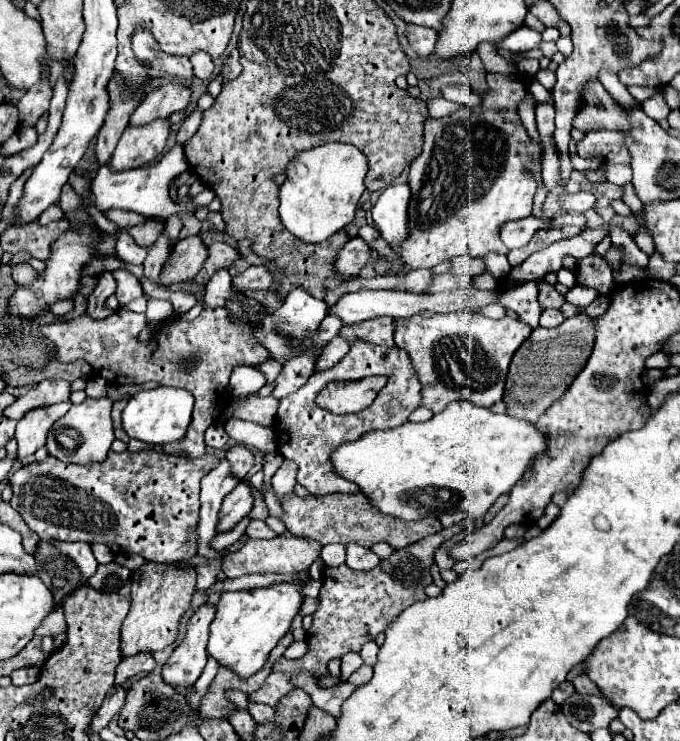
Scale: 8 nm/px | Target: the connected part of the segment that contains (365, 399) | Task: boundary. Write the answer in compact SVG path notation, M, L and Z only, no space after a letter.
M385 376L365 377L357 381L335 381L327 383L315 403L321 409L327 409L331 413L355 413L369 407L387 383Z

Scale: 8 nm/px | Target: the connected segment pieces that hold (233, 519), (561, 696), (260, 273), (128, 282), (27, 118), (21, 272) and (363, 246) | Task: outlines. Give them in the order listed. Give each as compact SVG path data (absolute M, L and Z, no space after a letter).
M239 483L227 495L227 499L223 499L223 507L219 511L219 533L231 531L243 517L247 517L251 505L253 505L251 489L245 483Z
M567 681L565 683L561 683L555 691L553 691L553 695L551 695L551 699L557 703L557 705L563 705L571 695L575 693L575 689L573 689L573 685L569 685Z
M249 267L243 273L237 273L231 283L231 287L235 287L235 291L269 289L271 285L273 285L273 275L265 267Z
M115 269L113 275L115 275L115 281L117 281L115 297L119 299L121 305L125 305L125 303L129 303L129 301L133 301L133 299L137 299L137 297L143 295L141 285L139 285L137 277L131 271L127 271L127 269Z
M47 79L43 83L35 83L35 87L27 89L27 93L19 99L19 117L21 117L21 127L33 127L37 119L47 111L49 101L53 97L53 89L49 87Z
M19 263L12 271L12 277L19 285L31 285L38 275L38 272L28 263Z
M353 237L335 259L335 273L339 277L353 277L369 259L369 245L361 237Z

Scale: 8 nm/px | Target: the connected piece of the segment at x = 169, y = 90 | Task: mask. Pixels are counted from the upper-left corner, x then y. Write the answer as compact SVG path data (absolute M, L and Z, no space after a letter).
M165 83L161 89L151 91L135 109L129 125L147 125L155 119L165 119L189 103L189 87L183 83Z

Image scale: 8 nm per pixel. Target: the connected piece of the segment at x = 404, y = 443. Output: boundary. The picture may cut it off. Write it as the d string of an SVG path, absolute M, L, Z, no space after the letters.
M453 401L453 403L449 403L441 413L435 413L431 419L427 419L427 421L423 421L423 423L411 423L411 421L407 421L407 423L395 427L395 429L367 431L367 433L361 435L359 439L355 439L355 441L351 441L351 443L339 445L339 447L331 453L331 465L333 465L333 471L335 471L339 477L343 477L343 479L355 483L355 485L359 487L359 491L369 499L369 503L371 503L373 507L377 507L377 509L379 509L381 513L385 513L385 515L393 515L393 517L399 517L399 519L405 519L405 521L415 521L415 519L423 519L423 517L427 517L427 515L435 515L435 517L437 517L437 515L441 515L441 513L461 509L461 511L467 511L467 513L475 519L477 527L479 527L483 515L485 515L487 509L493 505L493 501L495 501L501 493L513 489L513 485L523 477L527 465L529 465L541 451L545 451L545 447L547 447L547 437L545 437L543 433L539 433L539 431L535 429L535 425L531 425L531 423L527 423L527 421L521 421L521 419L515 419L515 417L509 417L509 415L505 415L505 413L503 413L503 415L495 415L495 413L491 413L487 407L473 405L471 401Z

